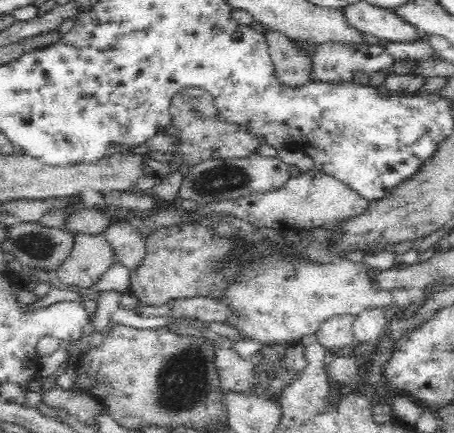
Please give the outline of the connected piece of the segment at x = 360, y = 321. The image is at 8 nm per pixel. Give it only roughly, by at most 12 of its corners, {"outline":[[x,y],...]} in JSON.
{"outline":[[368,307],[355,314],[356,343],[374,342],[388,328],[389,313]]}

